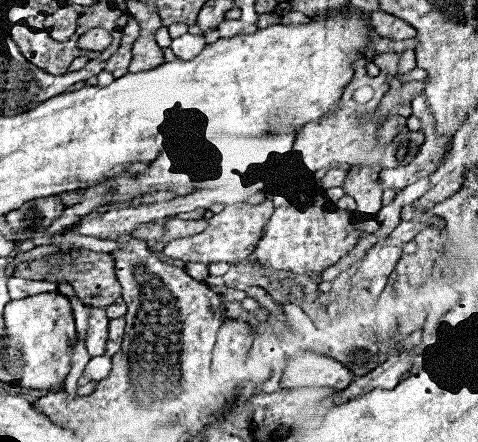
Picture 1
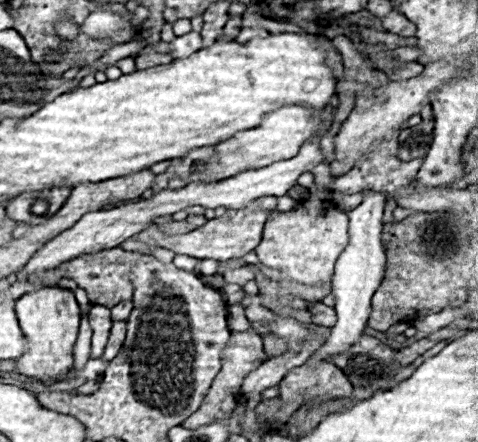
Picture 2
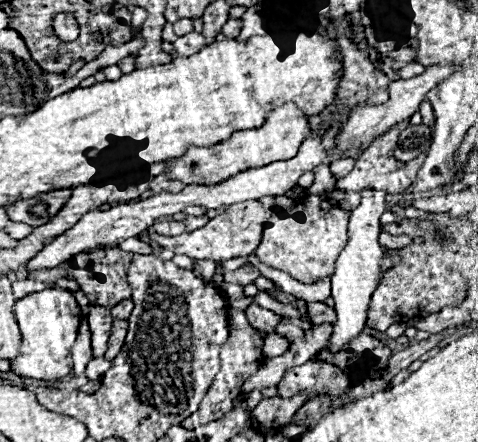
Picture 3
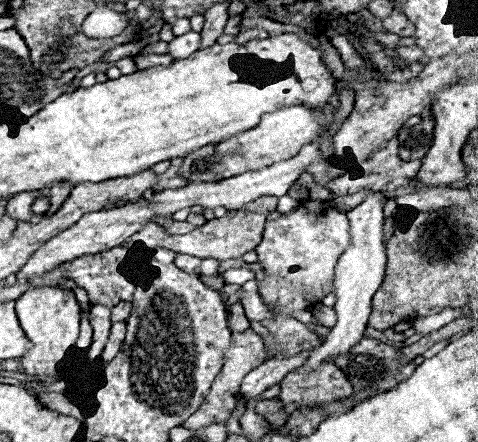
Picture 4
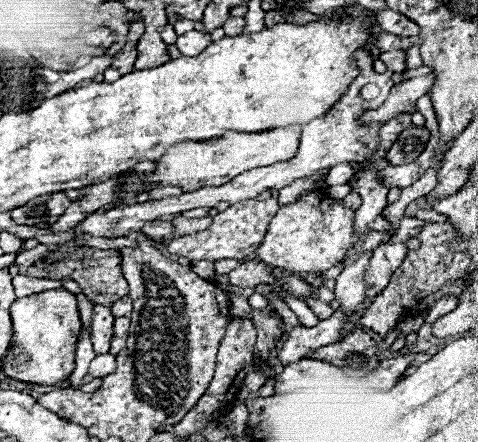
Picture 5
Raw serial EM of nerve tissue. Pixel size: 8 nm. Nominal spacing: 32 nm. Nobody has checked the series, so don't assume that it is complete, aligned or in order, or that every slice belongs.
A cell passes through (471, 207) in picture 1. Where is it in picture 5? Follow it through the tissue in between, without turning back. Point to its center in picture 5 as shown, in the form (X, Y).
(463, 208)

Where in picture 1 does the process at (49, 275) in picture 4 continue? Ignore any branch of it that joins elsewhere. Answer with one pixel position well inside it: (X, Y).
(91, 274)

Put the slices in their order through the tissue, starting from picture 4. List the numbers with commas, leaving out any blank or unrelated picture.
4, 2, 3, 5, 1

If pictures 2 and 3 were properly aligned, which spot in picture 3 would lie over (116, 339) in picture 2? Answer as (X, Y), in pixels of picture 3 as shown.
(116, 339)

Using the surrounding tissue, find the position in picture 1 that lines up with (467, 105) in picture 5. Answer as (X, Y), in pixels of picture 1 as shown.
(461, 108)

